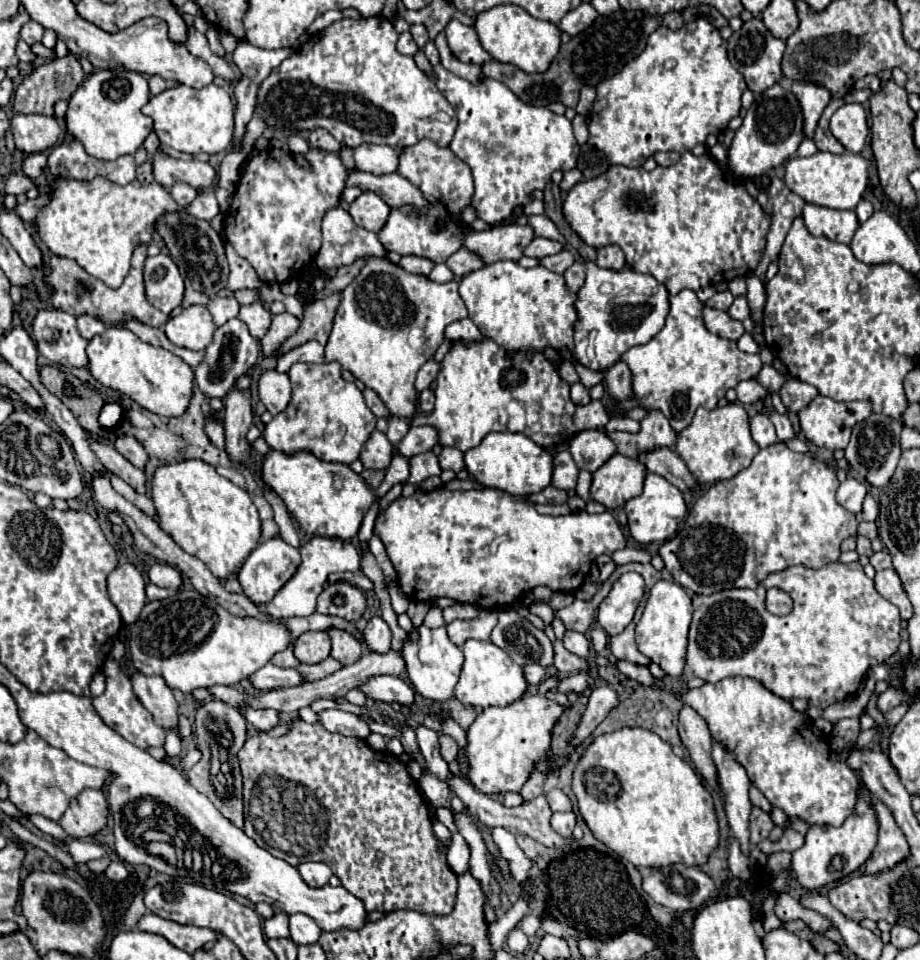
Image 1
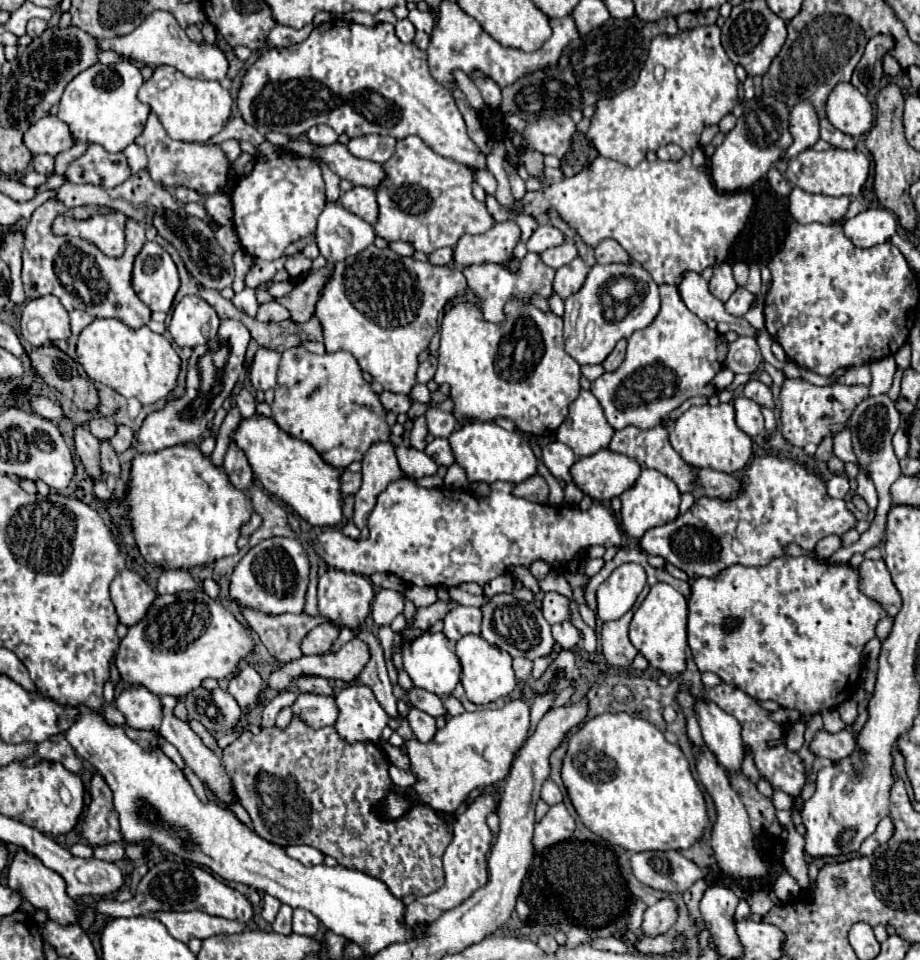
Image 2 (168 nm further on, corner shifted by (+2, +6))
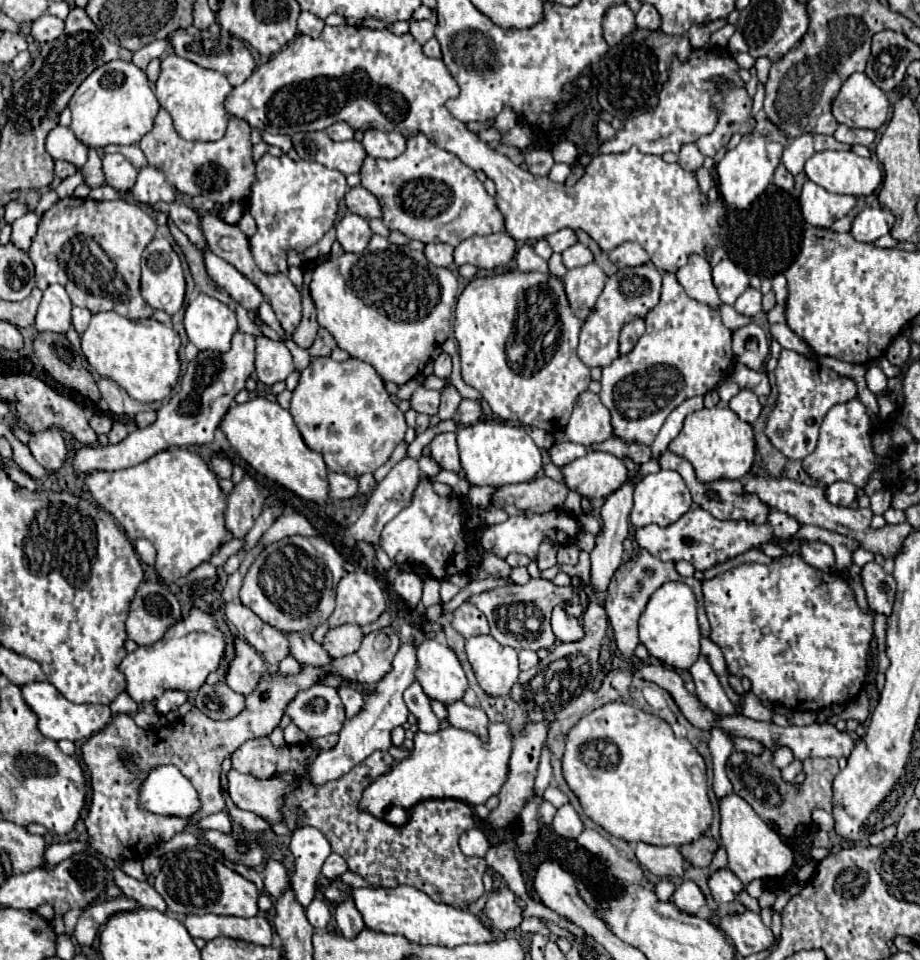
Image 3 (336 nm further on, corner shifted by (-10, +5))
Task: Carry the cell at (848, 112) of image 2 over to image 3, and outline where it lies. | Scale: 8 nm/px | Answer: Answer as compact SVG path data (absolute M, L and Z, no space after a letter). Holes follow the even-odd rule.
M866 73L850 75L834 99L832 113L838 123L858 129L880 129L888 119L888 99Z

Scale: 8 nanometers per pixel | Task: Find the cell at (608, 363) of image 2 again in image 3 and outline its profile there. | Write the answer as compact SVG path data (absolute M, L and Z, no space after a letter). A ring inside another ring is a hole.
M642 319L628 323L624 327L624 331L620 333L620 355L628 355L634 349L634 345L638 343L638 339L642 337L642 333L644 333L644 321Z

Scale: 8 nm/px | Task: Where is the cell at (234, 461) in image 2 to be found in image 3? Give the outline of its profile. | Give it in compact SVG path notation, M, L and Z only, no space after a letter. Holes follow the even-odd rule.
M246 473L244 479L238 485L234 485L232 493L228 495L228 509L226 509L228 531L234 537L244 537L252 529L256 517L262 513L262 507L264 507L264 495L256 485L254 477Z

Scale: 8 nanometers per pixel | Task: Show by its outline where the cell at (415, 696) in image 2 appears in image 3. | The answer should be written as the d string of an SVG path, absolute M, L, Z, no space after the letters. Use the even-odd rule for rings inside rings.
M456 701L452 705L446 705L446 711L448 711L450 725L472 731L474 735L480 735L480 739L484 739L484 735L488 735L488 717L482 709L468 707L466 703Z

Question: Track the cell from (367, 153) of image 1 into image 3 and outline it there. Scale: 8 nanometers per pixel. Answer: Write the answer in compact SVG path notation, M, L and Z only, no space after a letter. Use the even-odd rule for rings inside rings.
M366 131L362 145L370 157L378 159L396 159L406 151L406 139L400 133L386 133L386 131Z

